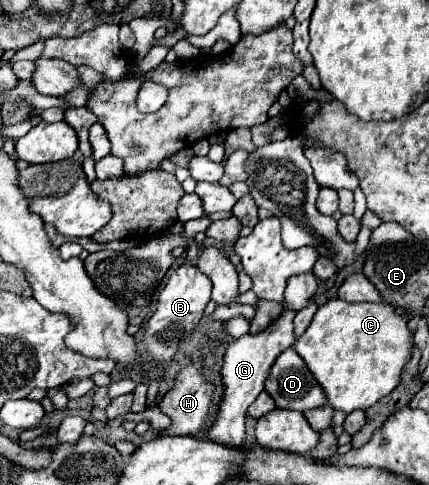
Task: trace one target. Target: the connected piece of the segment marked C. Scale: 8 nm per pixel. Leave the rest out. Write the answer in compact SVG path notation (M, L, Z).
M329 299L321 305L309 325L309 329L299 337L293 349L307 363L309 371L315 375L319 385L323 387L329 405L333 409L341 409L351 413L355 409L369 409L381 397L389 395L397 383L401 383L401 371L409 361L409 353L413 353L413 331L407 325L407 319L399 315L399 311L389 303L347 303L343 299Z

